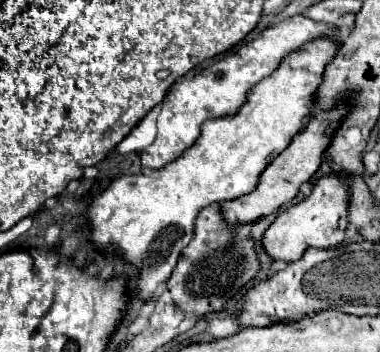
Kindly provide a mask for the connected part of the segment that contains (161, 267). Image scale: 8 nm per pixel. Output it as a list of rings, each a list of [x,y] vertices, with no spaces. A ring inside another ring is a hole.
[[[317,37],[315,41],[303,45],[303,49],[289,53],[289,57],[279,63],[279,69],[271,73],[271,77],[265,77],[263,81],[259,81],[259,85],[251,87],[251,93],[247,93],[247,101],[241,105],[239,113],[205,121],[201,125],[197,143],[183,151],[181,157],[177,157],[173,163],[167,163],[163,169],[151,171],[149,175],[123,175],[111,181],[107,191],[103,191],[91,203],[87,215],[91,221],[93,243],[105,251],[113,249],[121,253],[125,261],[137,265],[137,269],[141,271],[139,297],[143,301],[151,301],[161,283],[169,279],[171,271],[177,265],[179,253],[193,237],[193,223],[197,213],[211,203],[223,203],[251,193],[257,187],[259,175],[265,171],[265,167],[291,143],[293,135],[305,127],[309,115],[313,113],[315,93],[323,81],[323,71],[327,63],[333,61],[333,55],[339,51],[339,47],[341,41],[337,37]]]

